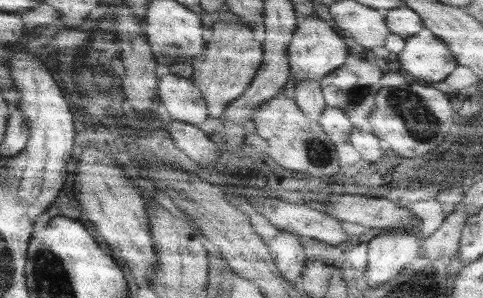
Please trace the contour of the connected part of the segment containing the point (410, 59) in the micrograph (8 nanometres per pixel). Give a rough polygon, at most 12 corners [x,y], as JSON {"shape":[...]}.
{"shape":[[423,28],[399,64],[417,80],[441,82],[457,66],[447,44]]}

